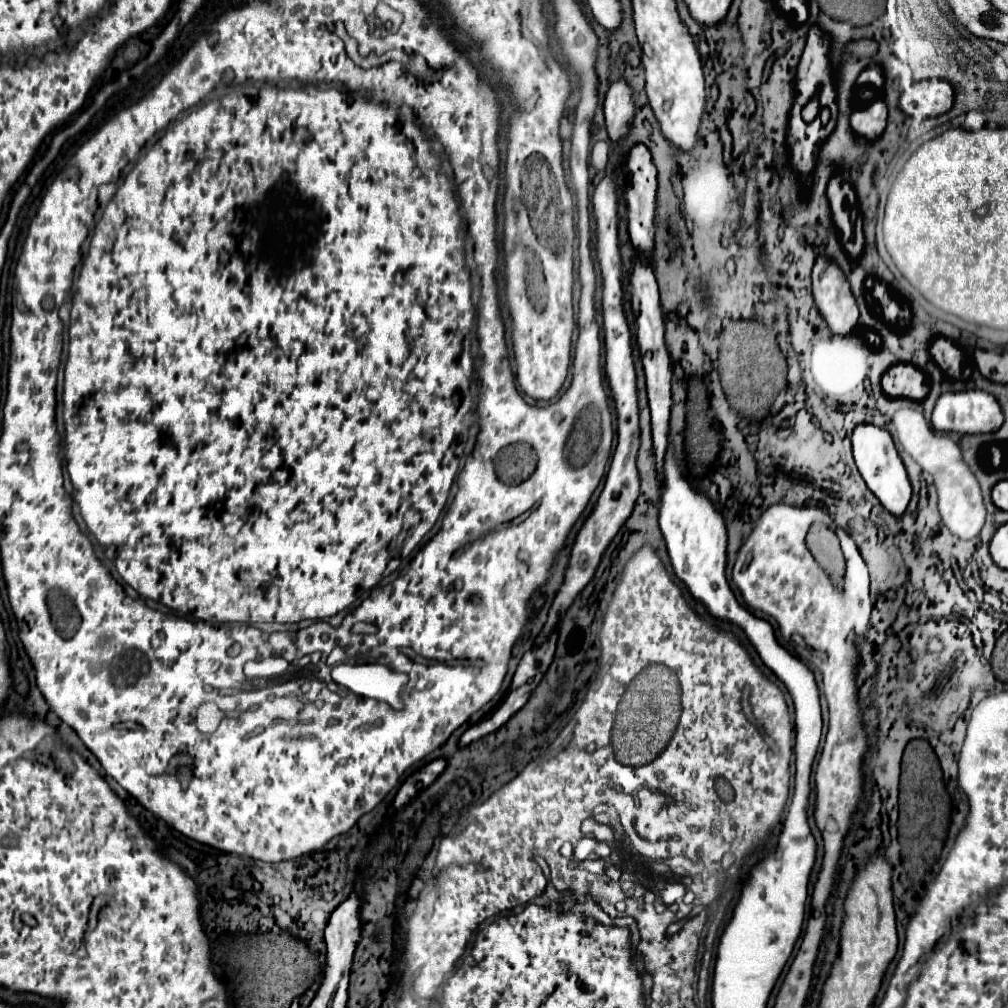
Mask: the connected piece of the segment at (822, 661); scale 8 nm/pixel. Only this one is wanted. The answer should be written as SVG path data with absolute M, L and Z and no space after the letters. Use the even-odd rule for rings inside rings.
M787 504L769 506L753 524L749 538L743 542L741 560L733 570L733 582L739 588L745 604L761 610L777 620L781 636L791 642L801 660L811 660L823 674L823 694L829 704L829 732L815 770L815 824L823 836L823 864L813 884L813 908L823 914L831 894L833 874L841 854L843 838L851 824L851 814L857 810L863 794L863 754L867 752L867 736L861 724L861 708L855 686L857 642L867 632L871 620L869 572L853 538L833 524L821 508L795 508ZM813 522L823 522L835 530L845 556L845 574L841 582L831 580L813 560L805 546L805 534ZM823 906L823 908L817 908Z

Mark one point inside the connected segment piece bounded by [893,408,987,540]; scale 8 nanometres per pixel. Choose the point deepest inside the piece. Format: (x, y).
(941, 457)

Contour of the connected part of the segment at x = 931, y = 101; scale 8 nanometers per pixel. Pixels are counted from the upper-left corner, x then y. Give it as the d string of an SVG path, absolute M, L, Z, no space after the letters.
M923 80L915 82L907 88L901 98L899 106L907 116L913 118L935 118L945 114L953 106L953 88L945 80Z

